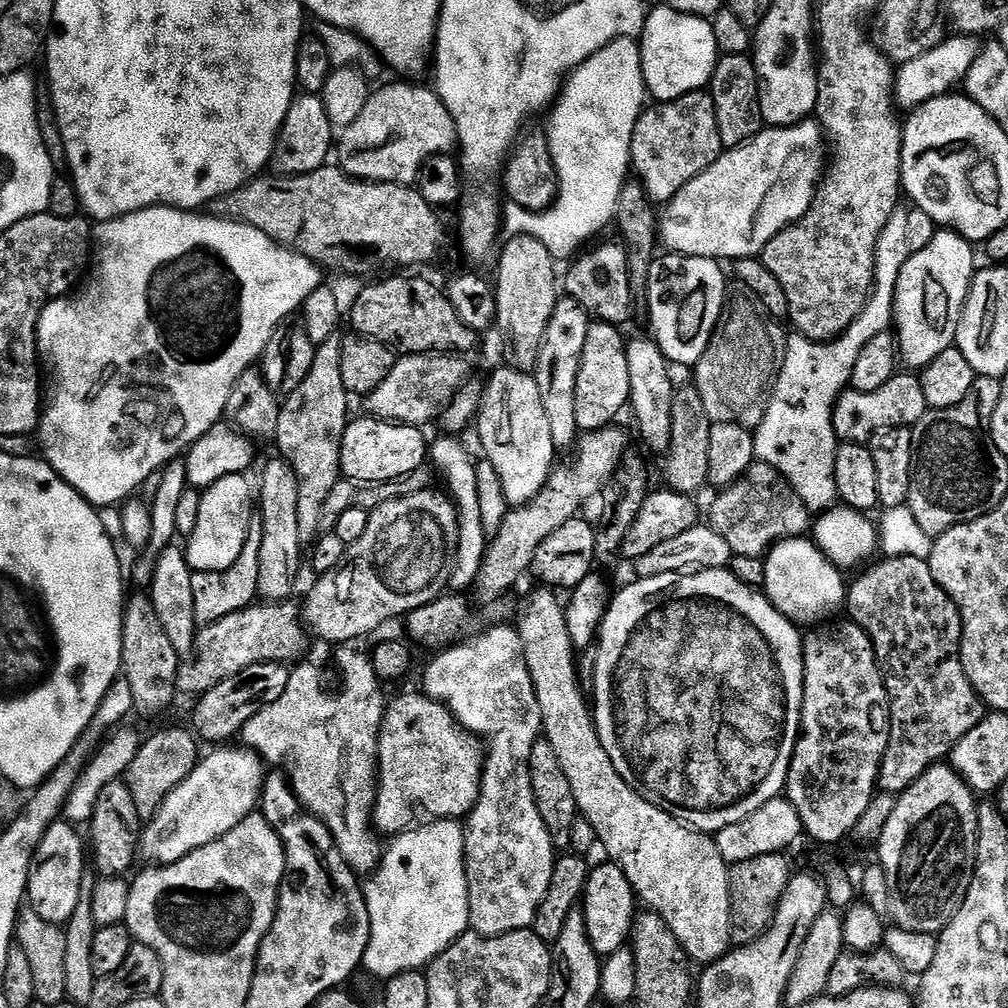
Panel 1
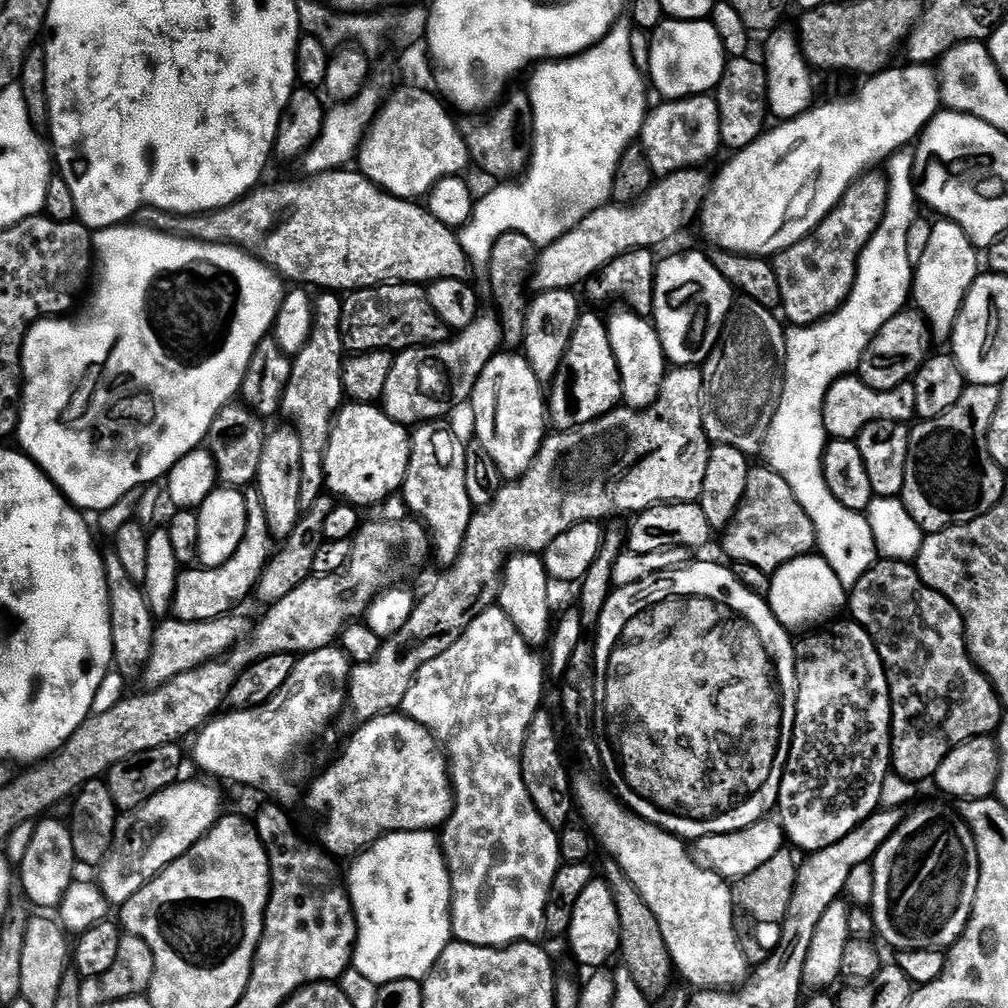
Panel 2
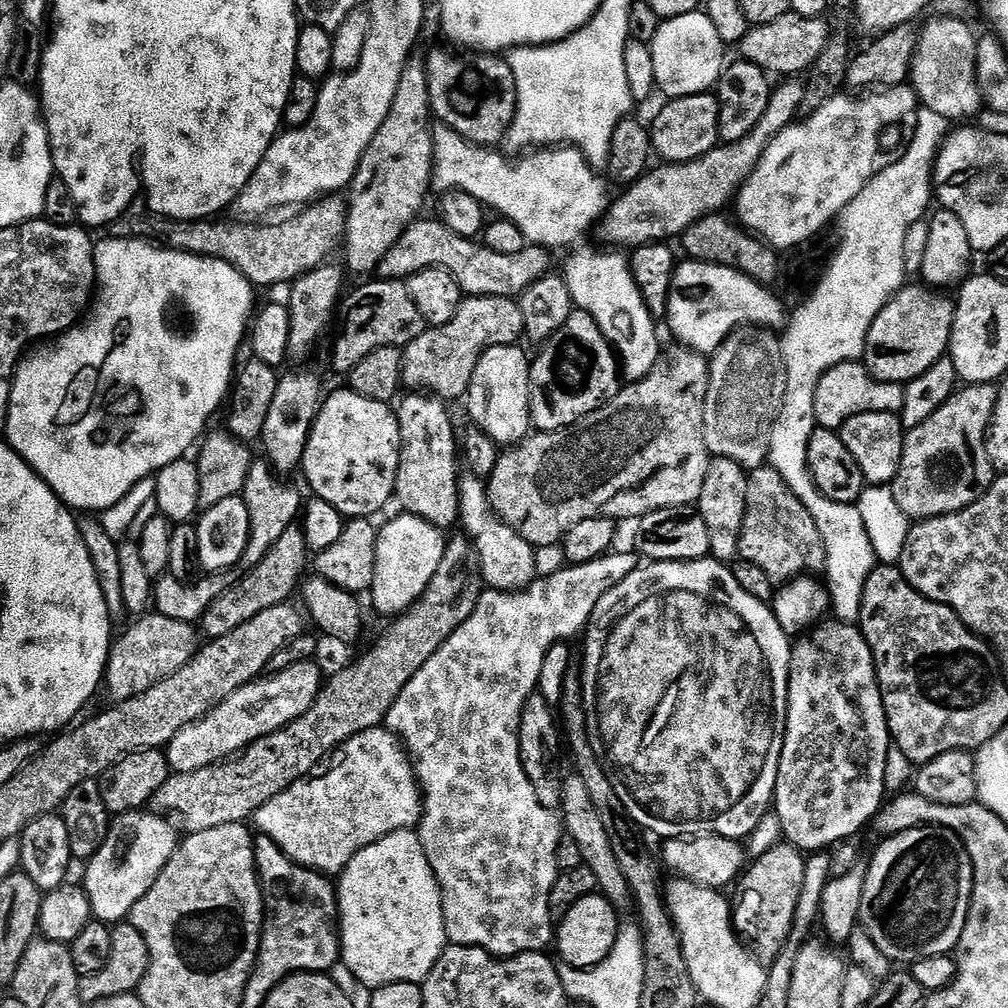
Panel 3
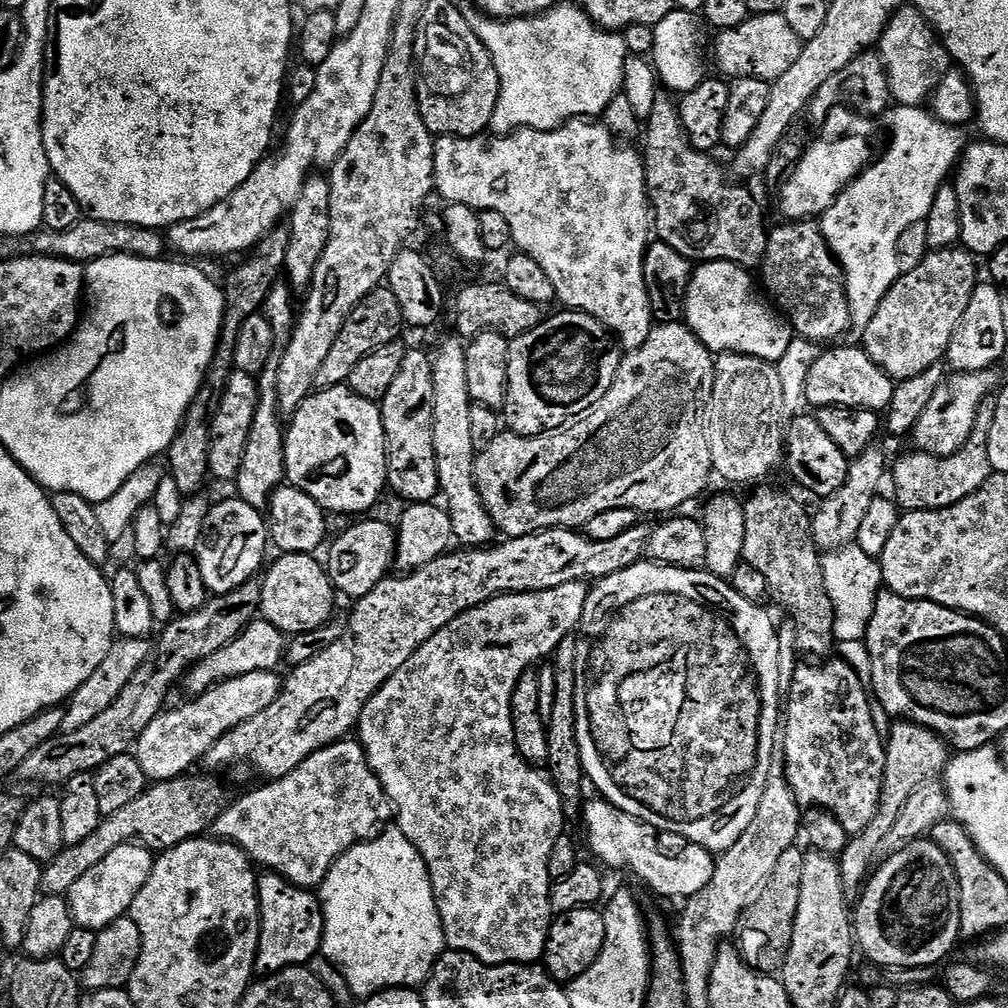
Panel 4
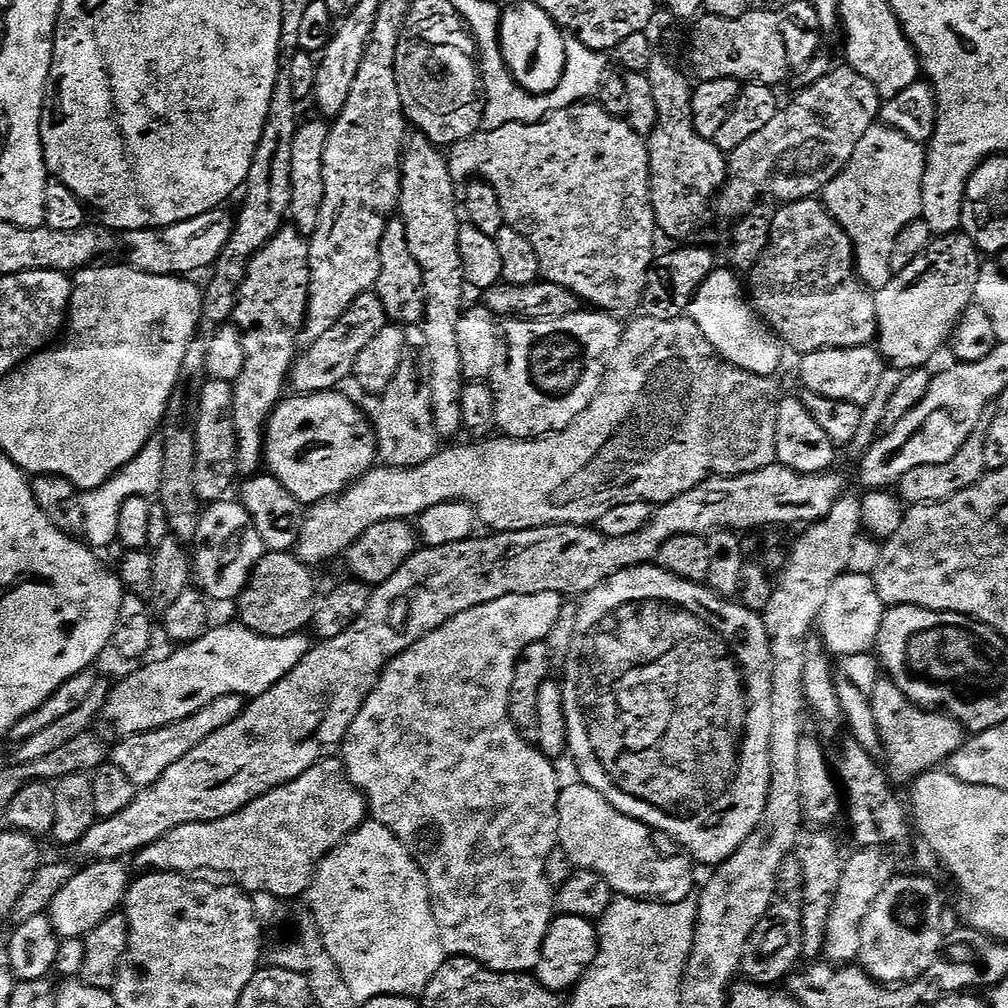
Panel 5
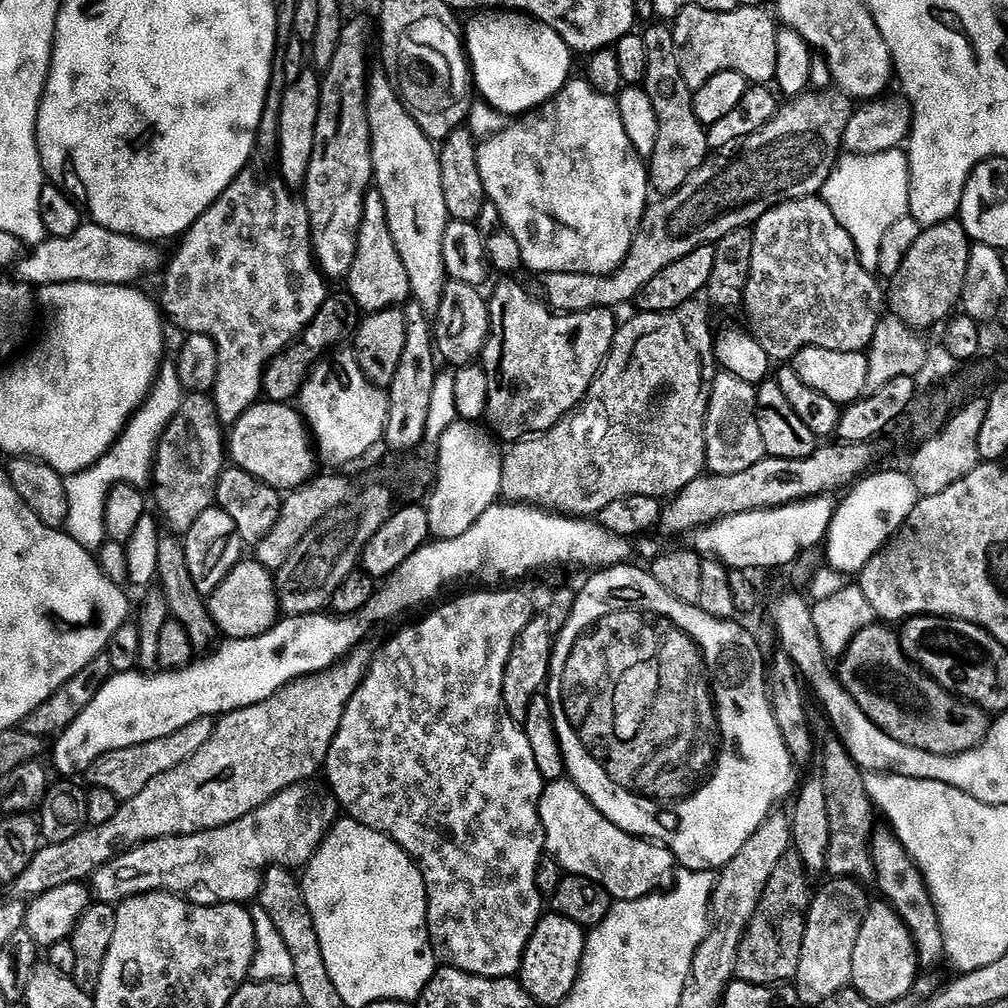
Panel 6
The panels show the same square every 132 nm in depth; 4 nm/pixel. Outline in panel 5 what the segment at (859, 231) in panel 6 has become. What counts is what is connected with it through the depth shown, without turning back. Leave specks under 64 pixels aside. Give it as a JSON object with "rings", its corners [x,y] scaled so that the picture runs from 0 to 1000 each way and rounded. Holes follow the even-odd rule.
{"rings":[[[870,121],[863,129],[859,129],[859,133],[855,133],[855,141],[851,141],[841,166],[828,175],[816,188],[815,201],[821,213],[833,223],[838,235],[843,239],[847,247],[849,273],[852,274],[854,282],[862,288],[878,286],[885,279],[884,244],[898,224],[914,217],[918,152],[918,144]]]}

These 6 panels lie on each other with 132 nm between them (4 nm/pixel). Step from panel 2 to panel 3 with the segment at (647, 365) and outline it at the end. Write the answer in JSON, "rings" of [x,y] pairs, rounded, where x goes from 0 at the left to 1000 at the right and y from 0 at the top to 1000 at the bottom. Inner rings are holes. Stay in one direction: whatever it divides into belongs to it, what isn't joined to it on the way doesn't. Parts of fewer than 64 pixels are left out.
{"rings":[[[575,246],[568,254],[563,254],[560,258],[560,267],[558,273],[560,282],[563,290],[567,293],[567,301],[574,309],[585,312],[589,319],[597,327],[597,331],[603,336],[603,340],[613,350],[617,358],[617,373],[620,378],[626,379],[635,377],[653,359],[657,348],[655,333],[651,330],[652,318],[649,316],[647,309],[639,299],[639,293],[635,291],[635,285],[631,282],[631,276],[627,271],[627,263],[624,255],[618,254],[618,249],[607,248],[611,250],[594,250],[591,246]]]}

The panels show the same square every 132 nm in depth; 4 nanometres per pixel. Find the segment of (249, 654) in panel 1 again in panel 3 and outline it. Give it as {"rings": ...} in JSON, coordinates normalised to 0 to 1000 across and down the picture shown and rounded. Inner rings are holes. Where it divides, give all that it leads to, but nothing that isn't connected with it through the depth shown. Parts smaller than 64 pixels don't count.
{"rings":[[[156,607],[144,608],[131,618],[120,632],[118,630],[112,636],[107,648],[103,683],[105,687],[107,685],[110,697],[128,695],[176,668],[185,657],[190,655],[196,643],[194,625],[189,619],[177,617]]]}

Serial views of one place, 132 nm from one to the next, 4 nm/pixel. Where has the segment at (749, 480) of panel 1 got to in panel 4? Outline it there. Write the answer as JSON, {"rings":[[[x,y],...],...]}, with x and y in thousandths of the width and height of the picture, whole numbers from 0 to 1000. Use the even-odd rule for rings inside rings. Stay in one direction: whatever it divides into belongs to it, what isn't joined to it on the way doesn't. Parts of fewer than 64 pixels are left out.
{"rings":[[[754,484],[743,496],[737,497],[740,514],[740,534],[738,535],[737,559],[748,562],[760,573],[762,590],[771,595],[786,610],[790,618],[790,639],[798,647],[807,647],[807,652],[817,653],[825,643],[825,598],[821,586],[817,584],[817,561],[814,545],[806,536],[806,518],[801,508],[792,497],[770,484]]]}

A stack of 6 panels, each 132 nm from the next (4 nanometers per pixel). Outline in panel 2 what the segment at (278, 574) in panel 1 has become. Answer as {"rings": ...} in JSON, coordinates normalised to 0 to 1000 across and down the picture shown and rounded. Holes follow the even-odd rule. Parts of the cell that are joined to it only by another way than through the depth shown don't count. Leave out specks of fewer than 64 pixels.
{"rings":[[[293,424],[274,425],[265,430],[262,435],[262,445],[260,446],[259,462],[255,466],[252,480],[262,498],[262,505],[266,514],[266,521],[270,524],[270,531],[281,534],[289,530],[292,522],[298,516],[299,502],[298,491],[300,490],[300,438]]]}

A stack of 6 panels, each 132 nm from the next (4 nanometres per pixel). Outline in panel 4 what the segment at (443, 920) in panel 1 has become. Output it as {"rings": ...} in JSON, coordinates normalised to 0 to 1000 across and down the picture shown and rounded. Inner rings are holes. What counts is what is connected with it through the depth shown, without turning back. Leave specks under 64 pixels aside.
{"rings":[[[392,819],[382,820],[377,828],[381,830],[381,837],[373,837],[373,841],[369,841],[369,834],[363,833],[360,837],[350,839],[353,845],[349,844],[349,849],[345,849],[345,853],[341,853],[336,849],[315,882],[317,896],[321,898],[320,951],[325,951],[331,959],[337,960],[338,966],[341,967],[342,974],[345,975],[346,982],[349,983],[351,987],[357,988],[356,990],[364,990],[372,986],[372,984],[377,984],[381,980],[413,980],[414,978],[420,977],[425,969],[428,968],[429,959],[433,957],[434,952],[436,952],[442,943],[440,920],[435,907],[435,899],[431,891],[431,883],[427,875],[424,855],[419,851],[419,847],[415,847],[415,843],[410,837],[397,837],[396,821]]]}

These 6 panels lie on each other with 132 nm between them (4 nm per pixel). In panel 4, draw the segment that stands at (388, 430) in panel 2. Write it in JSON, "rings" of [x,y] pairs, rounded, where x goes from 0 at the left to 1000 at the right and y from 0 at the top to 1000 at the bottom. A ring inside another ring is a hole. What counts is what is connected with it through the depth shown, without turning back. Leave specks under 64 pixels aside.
{"rings":[[[344,383],[335,385],[322,385],[320,387],[311,388],[309,393],[305,393],[298,400],[298,405],[289,410],[288,417],[290,422],[285,422],[282,430],[282,457],[284,458],[284,466],[282,471],[285,479],[291,484],[300,486],[304,490],[308,490],[308,494],[312,494],[312,498],[315,498],[315,502],[319,502],[322,508],[332,510],[332,508],[361,508],[357,510],[365,510],[369,503],[377,496],[377,491],[383,488],[385,481],[385,446],[383,438],[383,427],[381,426],[381,416],[377,410],[377,402],[372,397],[364,397],[359,395],[355,390],[349,388]]]}

